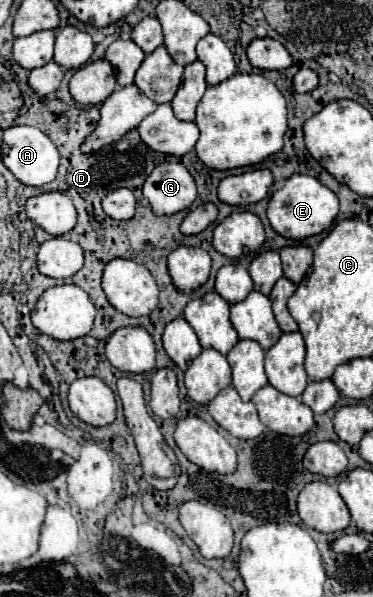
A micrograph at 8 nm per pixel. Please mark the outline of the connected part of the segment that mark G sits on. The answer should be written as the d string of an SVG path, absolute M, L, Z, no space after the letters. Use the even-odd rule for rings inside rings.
M162 163L144 181L144 197L156 215L188 209L196 199L196 183L182 163Z

